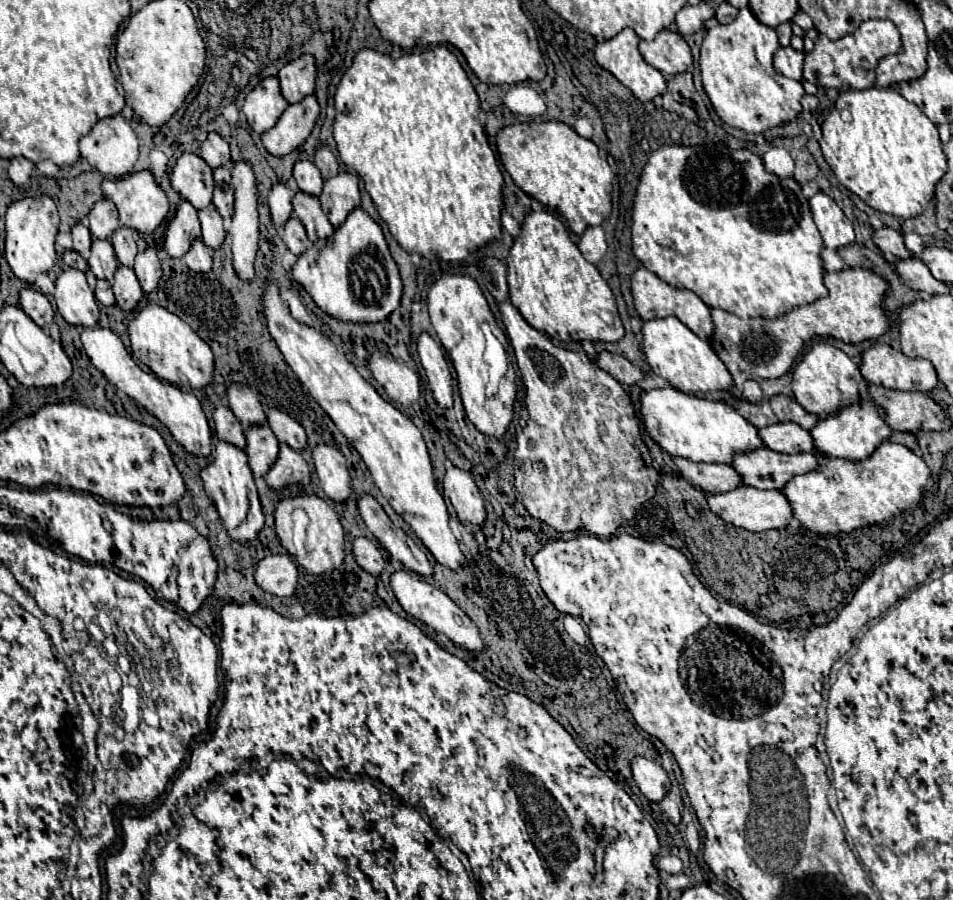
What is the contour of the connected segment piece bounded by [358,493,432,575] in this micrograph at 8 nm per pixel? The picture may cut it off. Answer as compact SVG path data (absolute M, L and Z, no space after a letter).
M358 495L358 511L366 523L366 527L372 531L372 535L380 541L380 545L398 561L402 561L404 567L418 575L430 575L432 567L424 555L422 549L416 547L416 543L384 513L382 505L370 497L370 495Z

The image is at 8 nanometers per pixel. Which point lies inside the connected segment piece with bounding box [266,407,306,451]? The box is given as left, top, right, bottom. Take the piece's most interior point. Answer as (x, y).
(288, 431)

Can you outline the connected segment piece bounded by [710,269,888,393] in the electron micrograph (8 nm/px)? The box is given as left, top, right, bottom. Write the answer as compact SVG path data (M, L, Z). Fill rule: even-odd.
M842 269L836 273L826 273L824 275L824 285L828 289L828 295L810 303L810 305L800 305L788 313L784 313L778 319L740 319L724 309L712 309L712 321L714 321L714 333L710 337L710 345L714 353L720 357L720 361L726 365L734 379L734 391L742 391L742 385L748 379L776 379L782 377L798 357L802 345L818 335L842 339L846 343L862 343L866 339L876 339L888 331L888 319L882 311L882 297L884 291L888 289L886 281L874 275L872 271L866 269Z

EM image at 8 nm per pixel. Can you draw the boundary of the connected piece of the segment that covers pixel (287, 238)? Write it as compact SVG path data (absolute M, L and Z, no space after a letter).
M294 215L286 221L282 239L284 239L286 247L288 247L294 255L304 253L304 249L310 245L310 241L308 241L308 237L306 237L306 229L304 229L304 225L302 225L300 219L294 217Z

